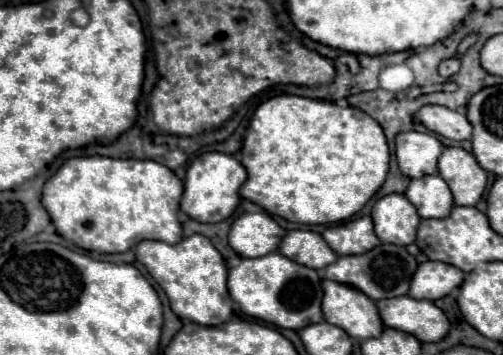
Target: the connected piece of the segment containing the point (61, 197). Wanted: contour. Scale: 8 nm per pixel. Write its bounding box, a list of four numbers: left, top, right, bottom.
[43,156,183,254]

